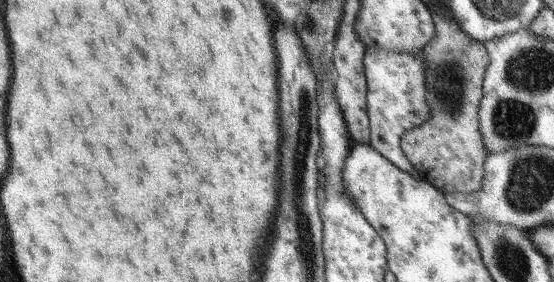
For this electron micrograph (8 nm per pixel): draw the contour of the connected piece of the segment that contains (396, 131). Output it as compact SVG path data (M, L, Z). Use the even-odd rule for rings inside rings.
M368 47L363 56L363 74L367 80L367 111L371 132L370 146L382 156L405 169L410 176L418 176L409 157L401 148L405 132L421 127L431 114L426 90L426 60L423 50L417 53L399 53Z

